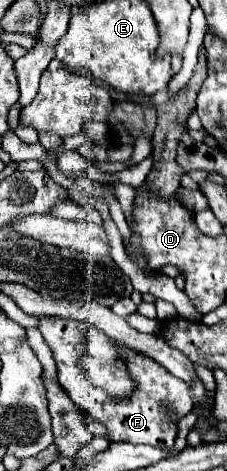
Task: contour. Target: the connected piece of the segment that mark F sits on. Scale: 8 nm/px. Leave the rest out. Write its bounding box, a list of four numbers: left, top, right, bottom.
[40,317,192,449]

